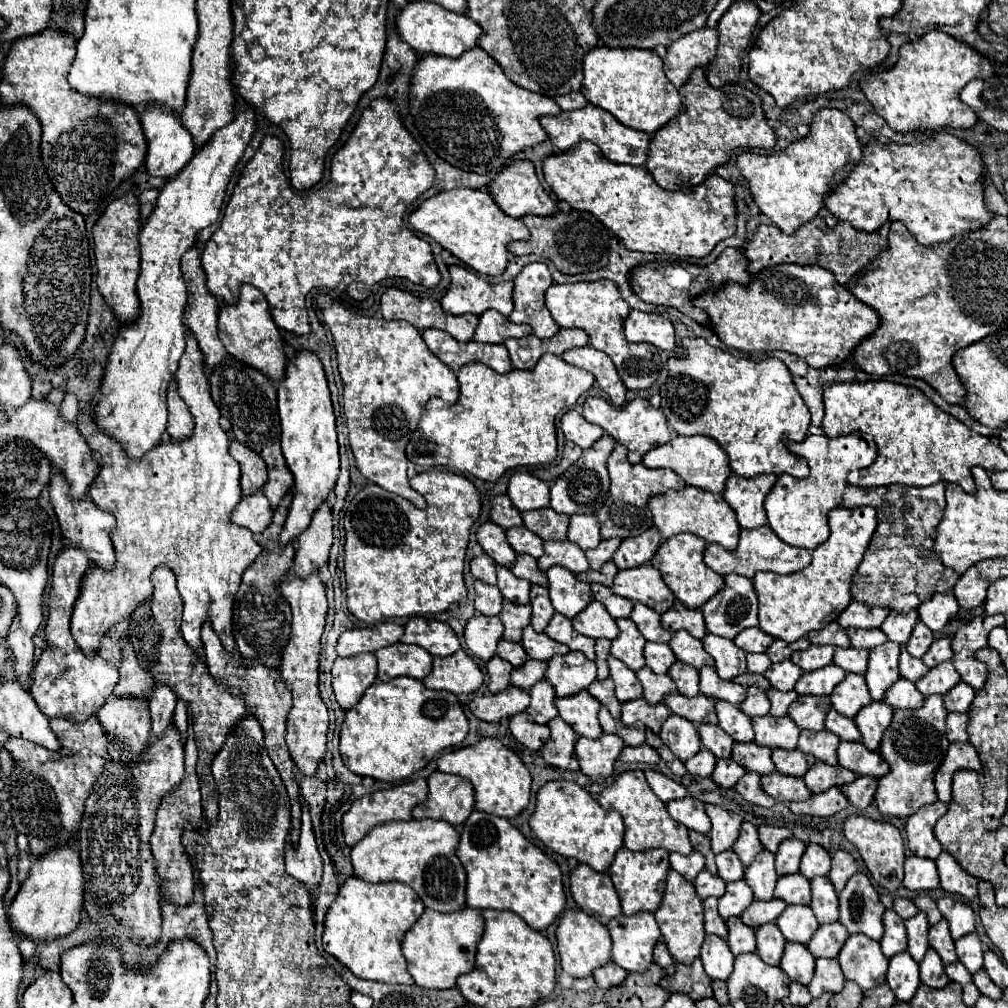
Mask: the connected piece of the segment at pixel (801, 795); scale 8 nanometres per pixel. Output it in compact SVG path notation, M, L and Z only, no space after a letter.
M778 771L762 775L762 789L776 801L804 801L812 795L804 779L792 779L792 775L780 775Z

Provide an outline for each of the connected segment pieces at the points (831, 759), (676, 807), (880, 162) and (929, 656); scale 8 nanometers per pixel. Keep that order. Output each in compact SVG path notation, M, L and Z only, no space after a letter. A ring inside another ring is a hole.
M802 731L798 739L800 751L814 755L818 761L824 761L828 765L838 765L838 745L840 739L836 739L836 735L830 731Z
M684 797L684 799L676 799L666 803L668 813L674 821L686 825L688 829L694 829L698 833L708 833L710 831L710 819L704 811L704 803L694 799L694 797Z
M940 131L924 143L882 145L870 141L850 177L830 193L826 209L840 221L872 233L884 223L902 221L924 247L986 227L996 213L984 201L984 161L976 147Z
M940 637L936 639L932 645L930 645L930 651L926 651L926 655L922 657L922 661L928 665L928 667L934 667L936 663L942 663L942 661L950 661L954 651L952 651L952 645L950 645L950 637Z

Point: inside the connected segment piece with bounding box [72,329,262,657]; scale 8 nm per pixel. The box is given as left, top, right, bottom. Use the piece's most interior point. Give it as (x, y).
(173, 506)

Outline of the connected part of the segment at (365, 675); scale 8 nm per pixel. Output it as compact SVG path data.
M360 653L356 657L336 657L332 667L332 687L342 709L352 709L364 691L376 681L374 653Z

